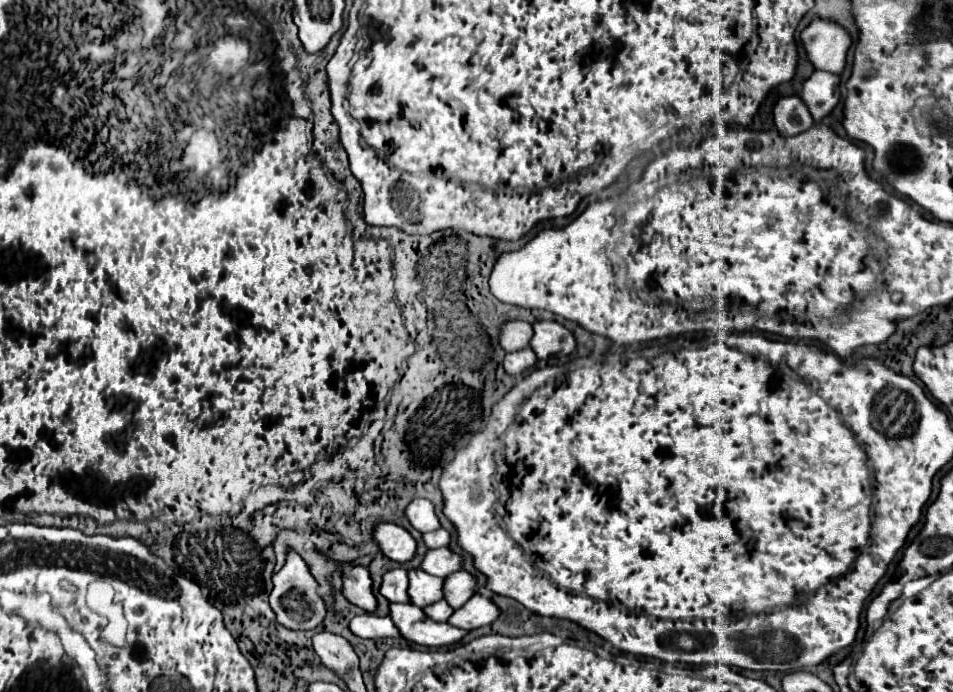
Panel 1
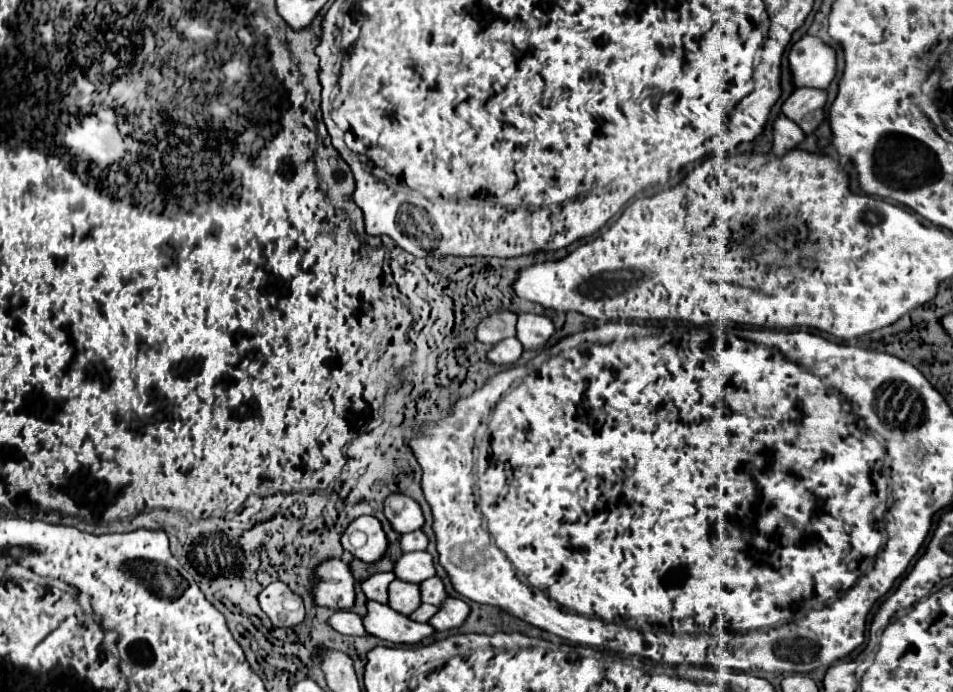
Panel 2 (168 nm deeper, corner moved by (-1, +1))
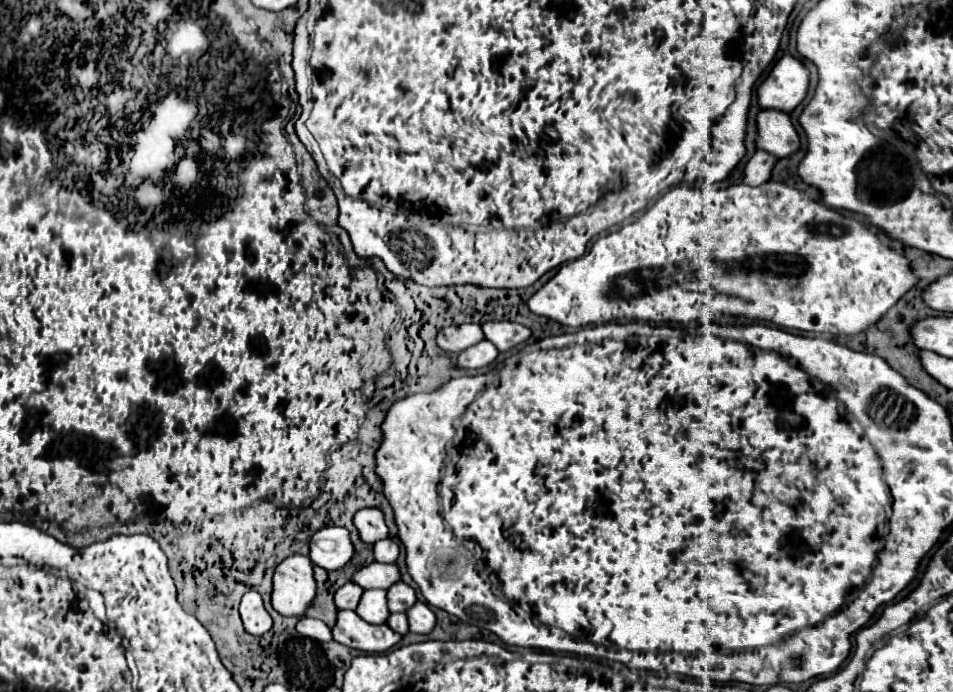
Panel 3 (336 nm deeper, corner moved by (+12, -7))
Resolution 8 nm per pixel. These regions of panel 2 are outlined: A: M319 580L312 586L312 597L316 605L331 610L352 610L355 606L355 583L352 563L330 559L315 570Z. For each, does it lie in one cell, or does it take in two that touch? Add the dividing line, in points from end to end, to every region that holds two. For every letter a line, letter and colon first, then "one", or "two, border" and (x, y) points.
A: one

